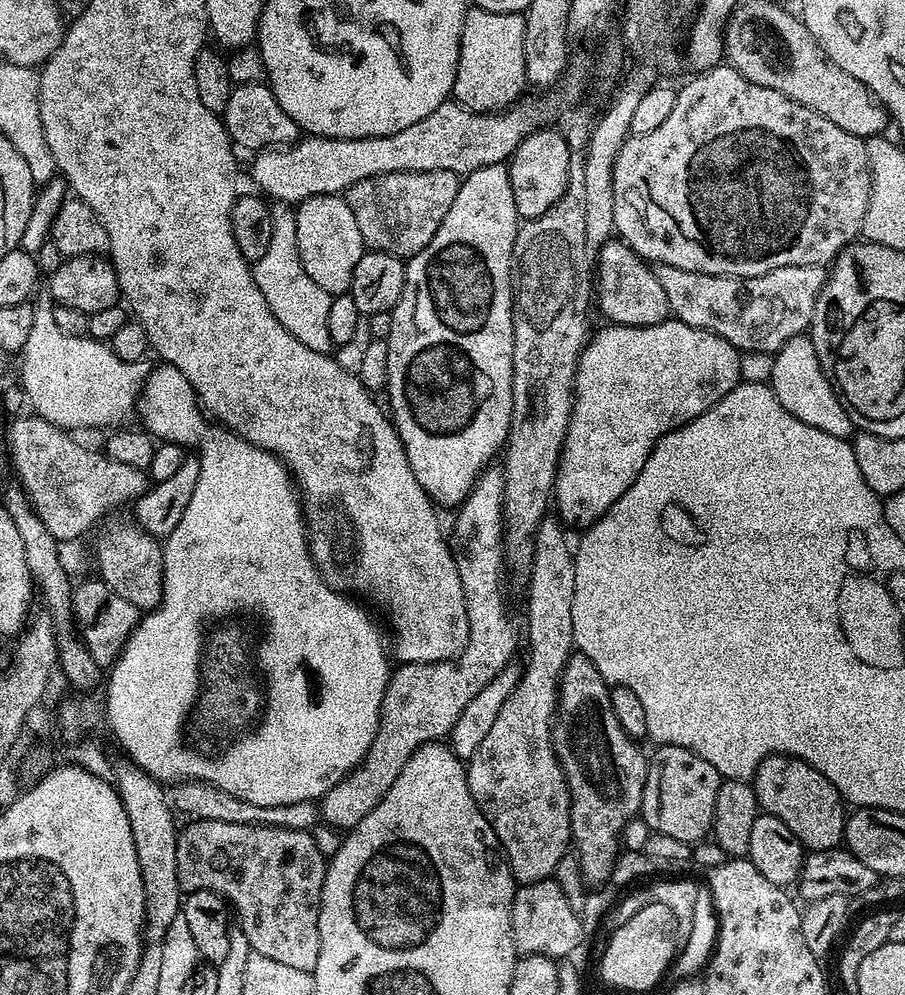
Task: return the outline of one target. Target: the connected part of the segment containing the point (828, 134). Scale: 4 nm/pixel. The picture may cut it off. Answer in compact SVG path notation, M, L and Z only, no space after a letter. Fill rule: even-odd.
M727 62L715 68L695 73L693 80L679 85L672 113L651 134L629 135L618 150L614 162L614 222L619 239L629 244L643 260L653 265L678 266L678 270L694 270L715 276L761 276L782 266L831 265L843 248L847 248L860 236L862 218L870 202L872 171L868 165L868 145L865 137L846 134L842 126L834 126L830 118L822 118L814 110L770 90L750 82Z

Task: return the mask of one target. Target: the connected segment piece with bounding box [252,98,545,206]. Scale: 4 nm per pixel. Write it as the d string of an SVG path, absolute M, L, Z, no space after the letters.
M521 99L503 112L472 112L455 102L446 102L434 110L434 114L426 114L422 122L414 122L414 126L406 126L406 130L398 130L398 134L389 136L371 136L370 138L354 138L339 140L325 136L308 136L301 138L291 146L281 146L275 150L261 150L255 153L252 164L252 180L265 197L276 202L293 206L311 196L335 196L347 193L350 186L362 182L371 176L392 174L394 172L429 172L430 170L450 170L457 174L467 174L482 166L505 163L516 153L518 146L545 123L544 108L536 100Z

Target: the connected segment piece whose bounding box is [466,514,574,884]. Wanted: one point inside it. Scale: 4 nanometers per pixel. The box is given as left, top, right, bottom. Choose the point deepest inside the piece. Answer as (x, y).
(515, 778)

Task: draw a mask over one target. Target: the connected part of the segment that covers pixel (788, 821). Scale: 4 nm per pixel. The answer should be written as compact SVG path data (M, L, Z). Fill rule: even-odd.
M767 756L750 783L756 791L761 813L778 818L778 822L785 824L800 839L805 849L817 852L841 847L846 819L845 805L840 791L822 773L814 770L814 766L797 756Z

